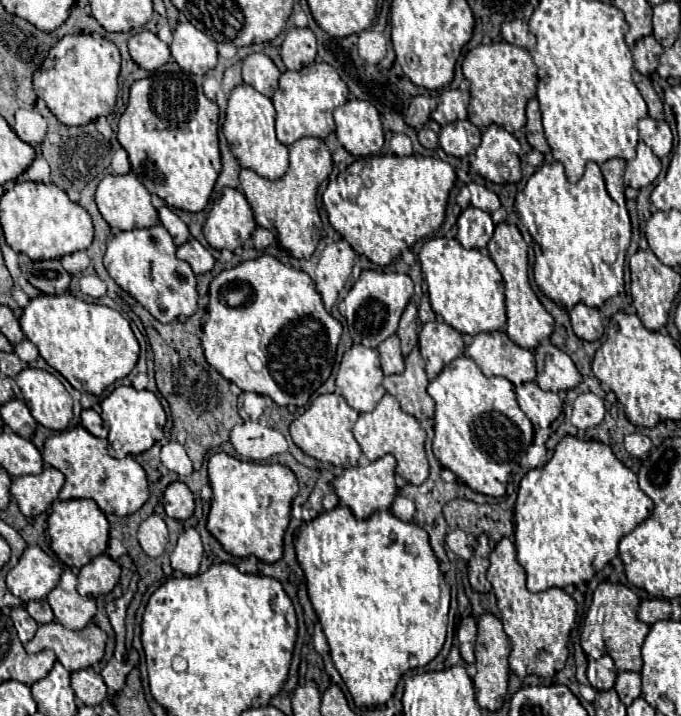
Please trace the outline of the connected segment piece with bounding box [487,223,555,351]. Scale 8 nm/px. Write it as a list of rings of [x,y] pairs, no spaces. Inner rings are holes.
[[[501,223],[495,227],[495,235],[487,245],[489,257],[495,261],[497,269],[505,281],[505,305],[507,305],[507,335],[513,343],[523,349],[533,351],[543,339],[549,339],[555,327],[553,317],[545,311],[541,301],[537,299],[535,291],[529,285],[529,261],[527,261],[527,243],[523,241],[519,229],[509,223]]]

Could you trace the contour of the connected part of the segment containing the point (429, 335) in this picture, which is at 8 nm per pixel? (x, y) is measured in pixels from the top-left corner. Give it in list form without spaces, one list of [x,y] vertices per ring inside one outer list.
[[[443,321],[425,323],[421,327],[419,347],[427,365],[429,379],[435,379],[447,363],[451,363],[455,357],[463,355],[465,351],[461,333],[457,333],[451,325]]]

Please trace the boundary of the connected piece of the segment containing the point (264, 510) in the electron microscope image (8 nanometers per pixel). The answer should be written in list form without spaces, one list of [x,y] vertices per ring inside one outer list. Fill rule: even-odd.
[[[215,453],[209,459],[209,481],[213,489],[207,529],[235,557],[255,555],[265,563],[283,557],[283,535],[291,519],[291,501],[299,493],[295,473],[281,465],[263,465],[241,461],[227,453]]]

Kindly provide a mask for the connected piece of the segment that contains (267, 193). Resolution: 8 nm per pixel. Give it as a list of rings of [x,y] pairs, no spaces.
[[[303,137],[289,145],[289,169],[279,181],[267,181],[253,169],[241,169],[241,189],[253,207],[257,225],[269,223],[279,235],[279,243],[295,257],[309,259],[321,239],[321,217],[317,211],[317,187],[333,169],[331,151],[317,137]]]

